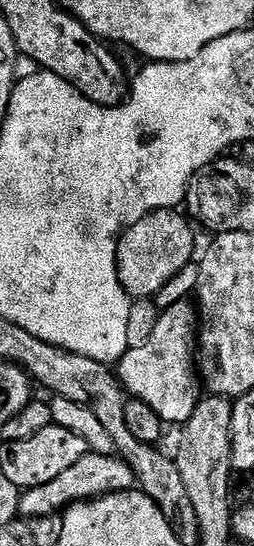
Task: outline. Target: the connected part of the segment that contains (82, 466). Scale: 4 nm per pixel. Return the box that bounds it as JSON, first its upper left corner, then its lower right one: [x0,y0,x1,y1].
[19,452,137,519]

